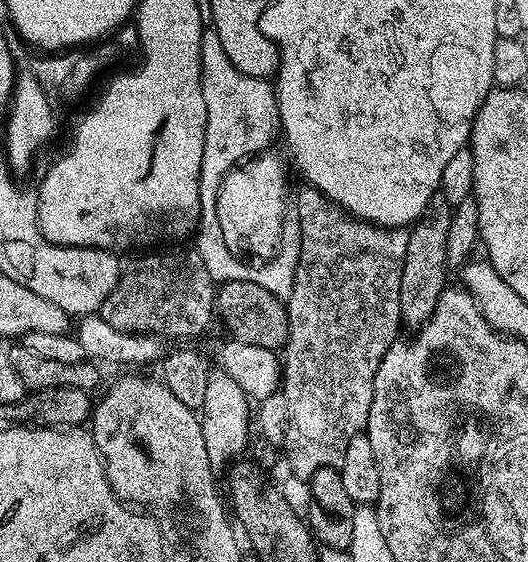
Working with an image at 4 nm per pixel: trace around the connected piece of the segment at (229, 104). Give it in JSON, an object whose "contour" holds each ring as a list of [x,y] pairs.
{"contour":[[[213,28],[204,29],[201,36],[201,92],[205,96],[207,123],[205,124],[205,152],[201,156],[201,216],[197,233],[194,235],[194,249],[205,260],[205,269],[217,284],[229,280],[249,280],[261,284],[269,292],[281,299],[288,299],[293,292],[294,273],[275,274],[271,264],[259,264],[259,267],[246,266],[225,244],[221,234],[221,224],[217,218],[217,192],[219,185],[234,166],[244,160],[266,151],[274,138],[281,134],[279,124],[279,105],[275,87],[268,79],[257,76],[245,76],[233,68],[229,56],[225,56],[225,47]]]}

